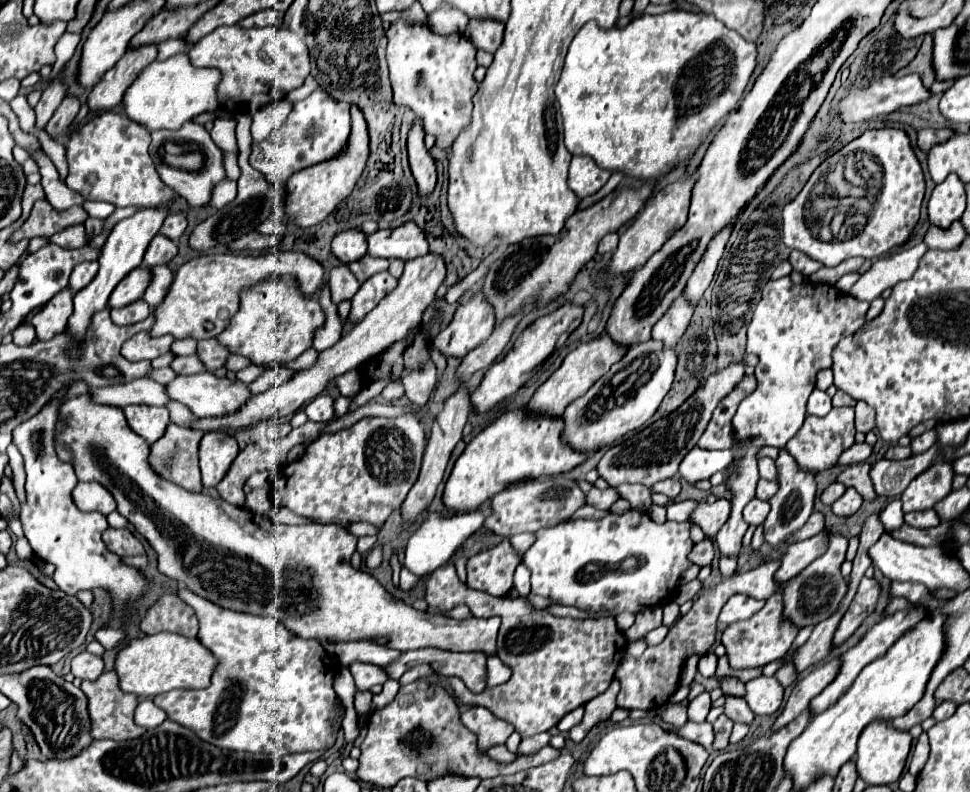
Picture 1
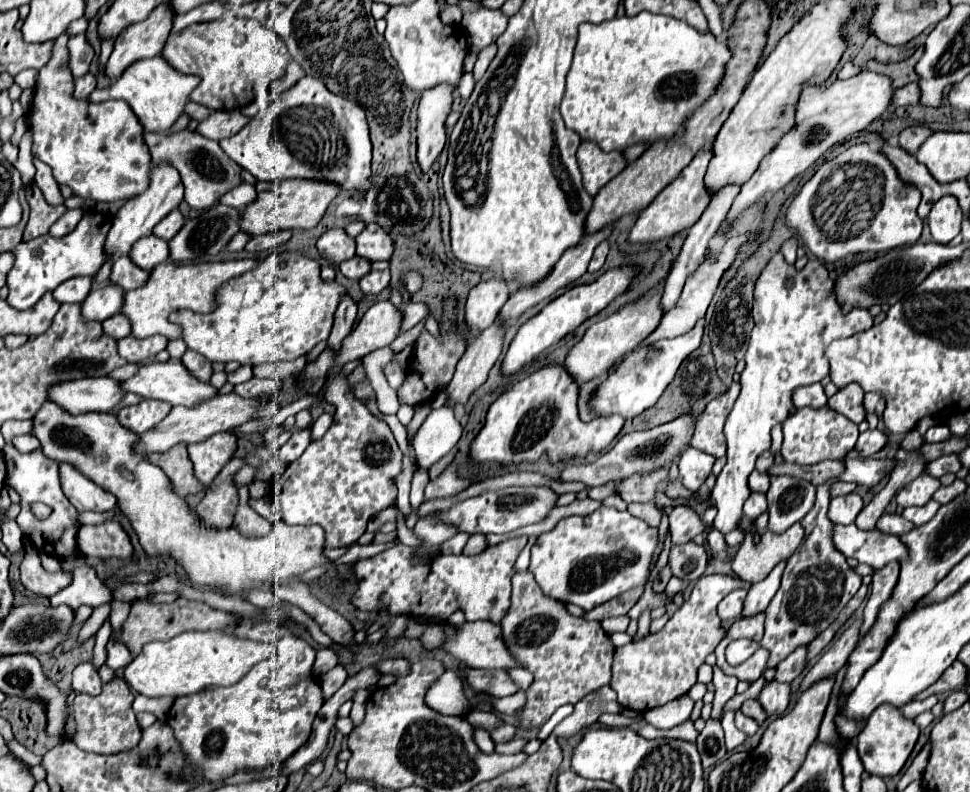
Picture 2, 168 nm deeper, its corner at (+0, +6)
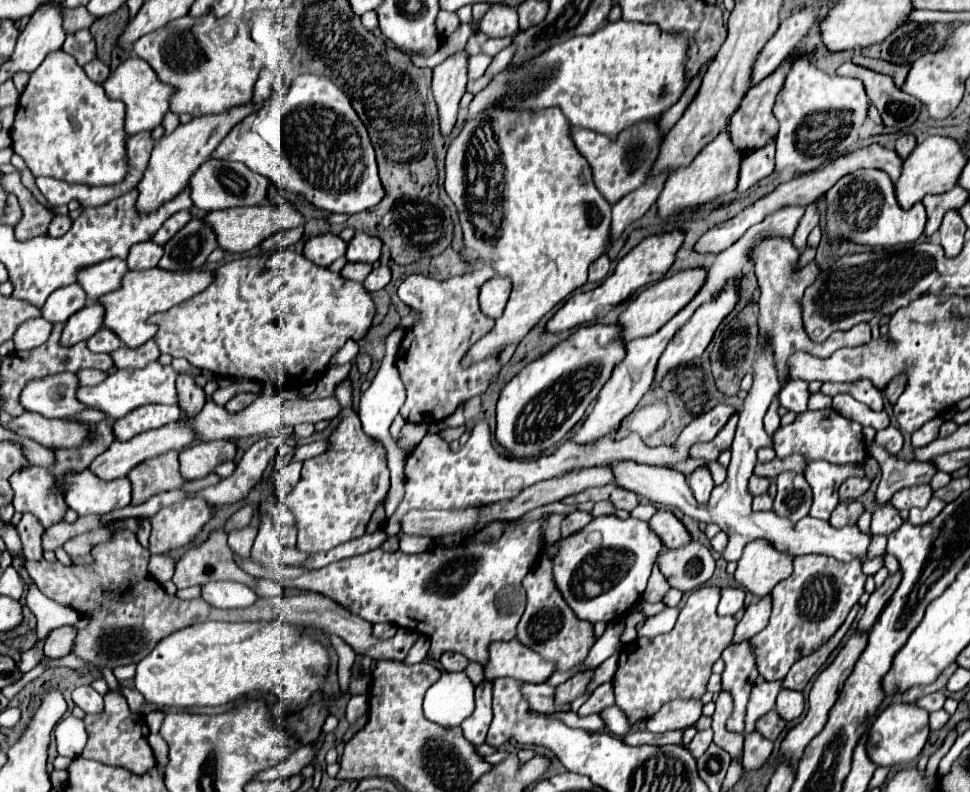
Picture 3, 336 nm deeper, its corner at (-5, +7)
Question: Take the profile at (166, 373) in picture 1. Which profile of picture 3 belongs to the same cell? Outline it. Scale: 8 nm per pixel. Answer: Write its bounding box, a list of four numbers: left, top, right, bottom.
[78,370,108,386]

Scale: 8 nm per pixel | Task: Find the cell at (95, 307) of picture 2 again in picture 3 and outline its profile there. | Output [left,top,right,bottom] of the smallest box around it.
[62,302,104,346]

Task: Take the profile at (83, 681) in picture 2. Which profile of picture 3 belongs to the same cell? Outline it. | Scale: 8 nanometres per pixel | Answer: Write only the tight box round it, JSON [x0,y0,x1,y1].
[72,686,104,714]

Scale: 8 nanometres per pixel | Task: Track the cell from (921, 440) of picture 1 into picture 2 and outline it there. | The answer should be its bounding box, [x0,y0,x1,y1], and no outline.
[925,425,951,443]

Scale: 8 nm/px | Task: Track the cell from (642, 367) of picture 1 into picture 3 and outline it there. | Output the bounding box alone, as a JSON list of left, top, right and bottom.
[654,282,738,382]

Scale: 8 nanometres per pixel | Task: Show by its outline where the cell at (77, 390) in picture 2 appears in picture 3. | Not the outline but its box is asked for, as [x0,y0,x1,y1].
[20,374,86,418]

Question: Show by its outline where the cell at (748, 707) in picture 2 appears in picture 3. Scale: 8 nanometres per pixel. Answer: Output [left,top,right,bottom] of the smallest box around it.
[756,710,786,740]

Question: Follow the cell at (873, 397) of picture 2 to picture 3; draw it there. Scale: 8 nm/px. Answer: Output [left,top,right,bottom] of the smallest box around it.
[884,376,906,404]

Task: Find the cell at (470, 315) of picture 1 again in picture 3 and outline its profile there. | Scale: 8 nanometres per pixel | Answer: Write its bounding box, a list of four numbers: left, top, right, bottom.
[480,276,512,320]

